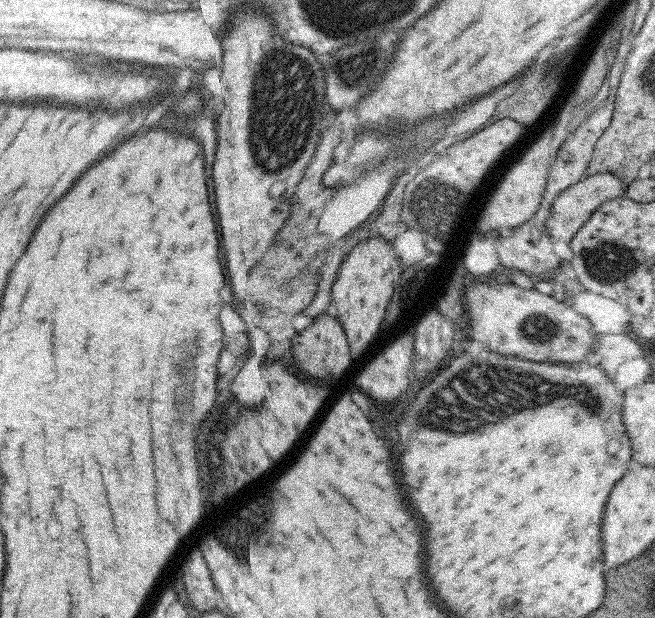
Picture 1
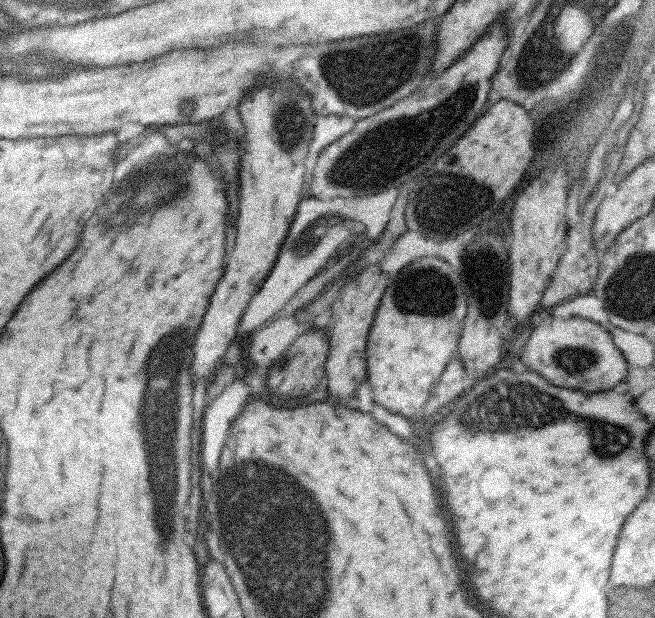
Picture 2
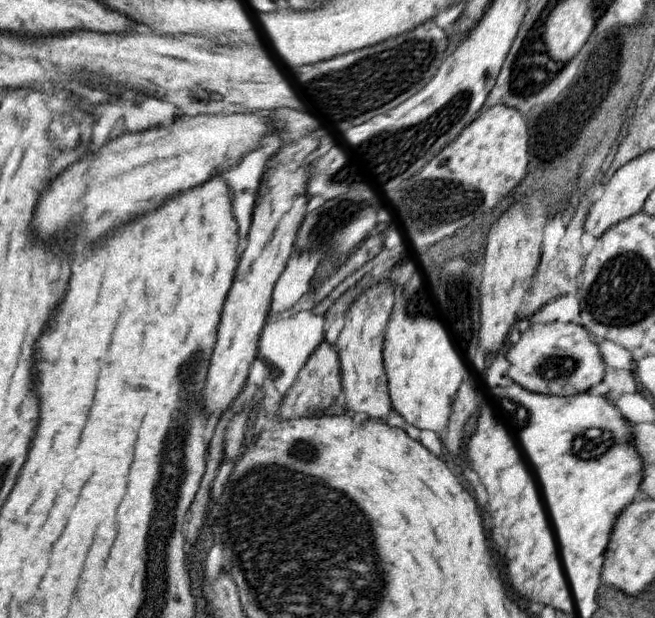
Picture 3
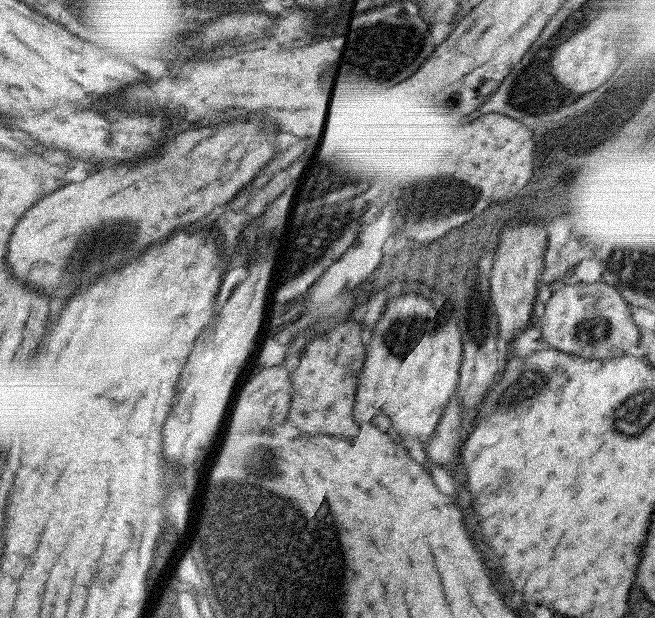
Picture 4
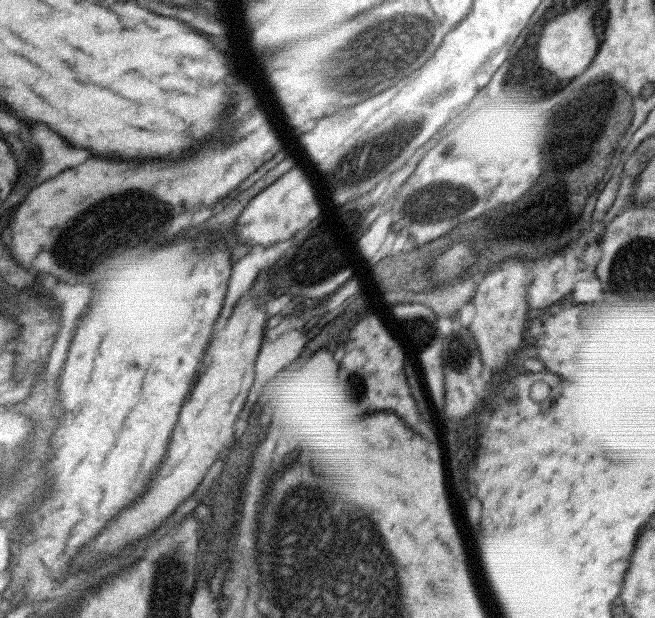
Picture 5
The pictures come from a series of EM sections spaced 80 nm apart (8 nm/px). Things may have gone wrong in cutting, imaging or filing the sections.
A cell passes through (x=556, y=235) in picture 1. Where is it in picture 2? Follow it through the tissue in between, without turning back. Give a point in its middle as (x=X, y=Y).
(x=634, y=197)

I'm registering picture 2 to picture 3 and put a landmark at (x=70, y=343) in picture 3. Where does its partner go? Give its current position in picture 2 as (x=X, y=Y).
(x=49, y=331)

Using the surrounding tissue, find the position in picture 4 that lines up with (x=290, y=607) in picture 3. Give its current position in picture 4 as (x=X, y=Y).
(x=247, y=612)

